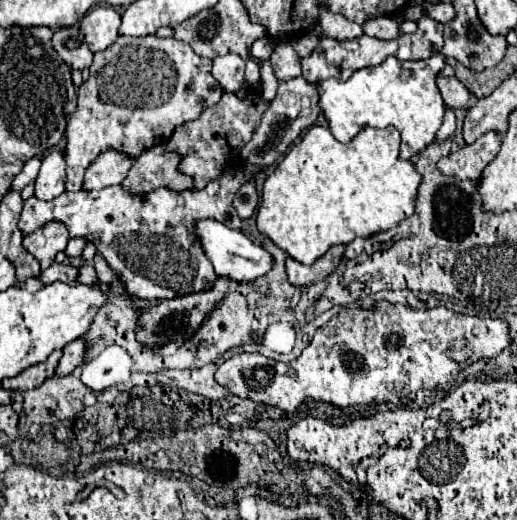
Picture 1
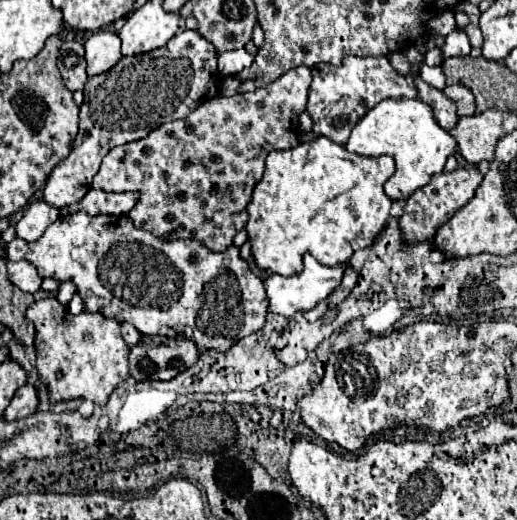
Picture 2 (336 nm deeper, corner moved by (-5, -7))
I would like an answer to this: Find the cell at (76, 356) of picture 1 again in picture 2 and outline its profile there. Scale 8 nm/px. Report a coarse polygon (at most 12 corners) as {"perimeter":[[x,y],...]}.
{"perimeter":[[34,386],[16,390],[2,418],[12,422],[36,412]]}

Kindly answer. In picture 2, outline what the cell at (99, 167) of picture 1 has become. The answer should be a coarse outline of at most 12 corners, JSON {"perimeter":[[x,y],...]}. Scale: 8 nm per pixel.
{"perimeter":[[310,68],[110,150],[92,188],[224,252],[272,150],[300,144]]}

